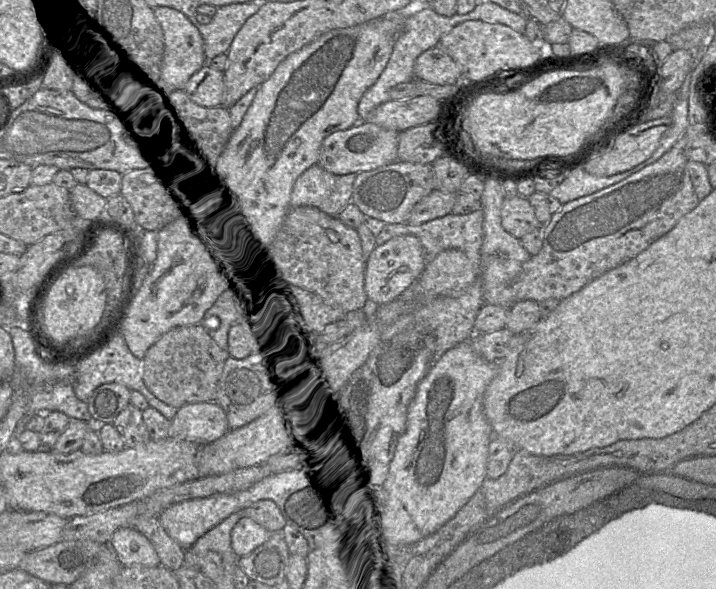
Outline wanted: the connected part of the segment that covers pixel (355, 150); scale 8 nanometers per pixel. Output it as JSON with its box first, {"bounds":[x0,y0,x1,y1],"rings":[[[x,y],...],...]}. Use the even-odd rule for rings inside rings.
{"bounds":[317,122,400,175],"rings":[[[359,122],[355,126],[327,136],[320,147],[317,165],[334,175],[359,174],[397,161],[400,132],[373,123]]]}

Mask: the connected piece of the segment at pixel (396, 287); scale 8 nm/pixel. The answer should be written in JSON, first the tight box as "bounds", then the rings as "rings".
{"bounds":[364,236,424,306],"rings":[[[396,236],[377,245],[365,263],[364,290],[367,299],[378,306],[392,302],[418,280],[424,268],[423,247],[416,236]]]}

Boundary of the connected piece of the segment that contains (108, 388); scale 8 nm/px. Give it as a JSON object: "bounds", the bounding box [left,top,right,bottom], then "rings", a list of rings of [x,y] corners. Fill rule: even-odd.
{"bounds":[86,382,131,423],"rings":[[[111,382],[97,387],[86,401],[93,419],[112,423],[130,403],[131,390],[123,384]]]}

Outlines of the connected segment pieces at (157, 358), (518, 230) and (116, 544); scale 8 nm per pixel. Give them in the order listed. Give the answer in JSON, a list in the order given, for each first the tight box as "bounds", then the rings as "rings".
[{"bounds":[143,319,228,408],"rings":[[[203,319],[198,324],[169,330],[147,351],[143,379],[151,391],[162,401],[179,408],[199,397],[218,395],[219,379],[228,357],[210,335],[211,325]]]},{"bounds":[501,195,542,240],"rings":[[[520,195],[504,198],[501,224],[510,235],[519,240],[527,233],[542,226],[528,198]]]},{"bounds":[109,527,160,567],"rings":[[[133,527],[118,528],[113,533],[109,545],[124,567],[160,565],[160,559],[150,540]]]}]

